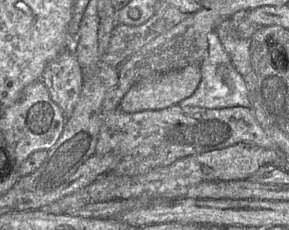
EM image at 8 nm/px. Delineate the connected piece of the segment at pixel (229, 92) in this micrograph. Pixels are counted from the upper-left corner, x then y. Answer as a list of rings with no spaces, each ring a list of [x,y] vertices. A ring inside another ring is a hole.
[[[211,31],[207,34],[207,43],[207,54],[200,64],[200,83],[190,97],[182,100],[177,105],[181,107],[202,107],[209,109],[228,108],[235,106],[250,108],[251,103],[246,82],[232,64],[230,56],[223,48],[215,31]],[[218,65],[224,65],[227,68],[227,79],[223,79],[217,75],[216,68]]]

